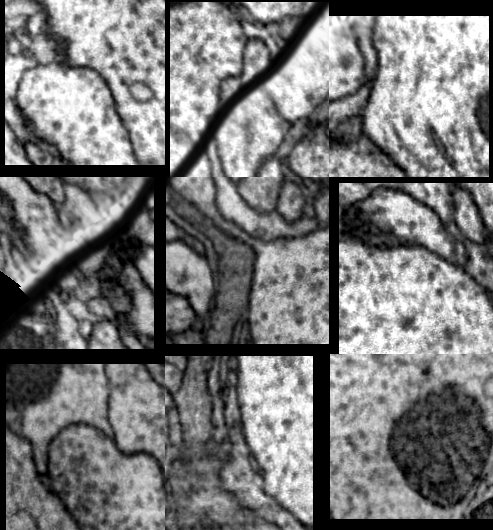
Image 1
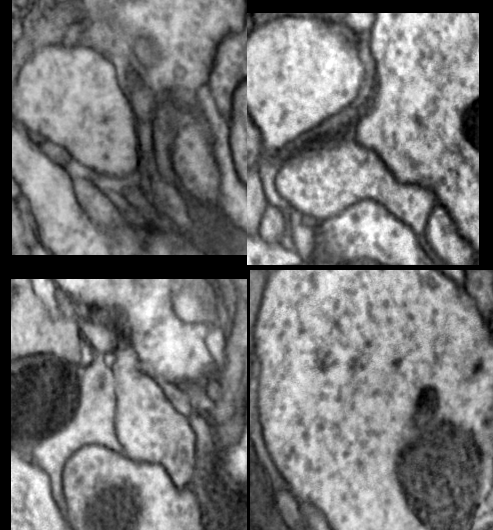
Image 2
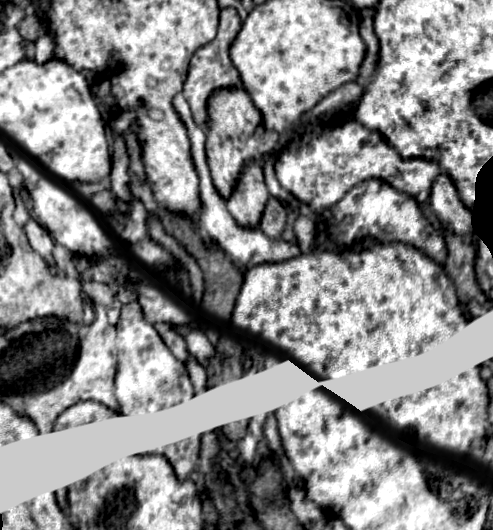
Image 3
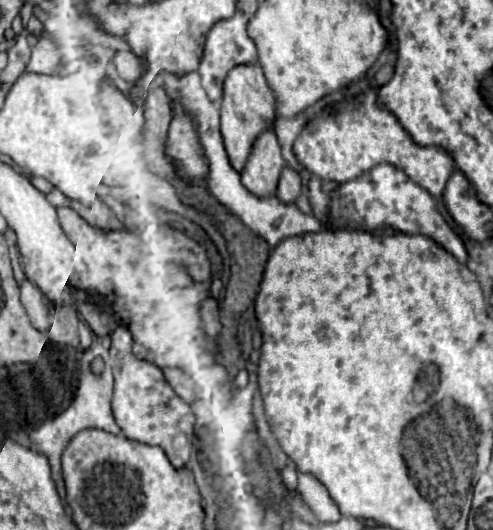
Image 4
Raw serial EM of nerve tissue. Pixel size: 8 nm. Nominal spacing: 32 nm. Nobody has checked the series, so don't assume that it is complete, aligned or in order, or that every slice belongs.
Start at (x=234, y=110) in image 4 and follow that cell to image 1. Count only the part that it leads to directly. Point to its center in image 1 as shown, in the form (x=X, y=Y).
(x=255, y=132)

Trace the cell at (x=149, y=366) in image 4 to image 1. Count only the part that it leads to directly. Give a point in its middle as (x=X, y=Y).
(x=147, y=420)

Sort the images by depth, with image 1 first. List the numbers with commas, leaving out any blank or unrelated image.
1, 3, 2, 4

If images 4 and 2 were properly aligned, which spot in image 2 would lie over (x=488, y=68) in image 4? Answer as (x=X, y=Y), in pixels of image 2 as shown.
(x=470, y=102)

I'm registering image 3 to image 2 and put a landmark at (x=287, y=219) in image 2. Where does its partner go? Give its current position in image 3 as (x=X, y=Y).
(x=287, y=209)

